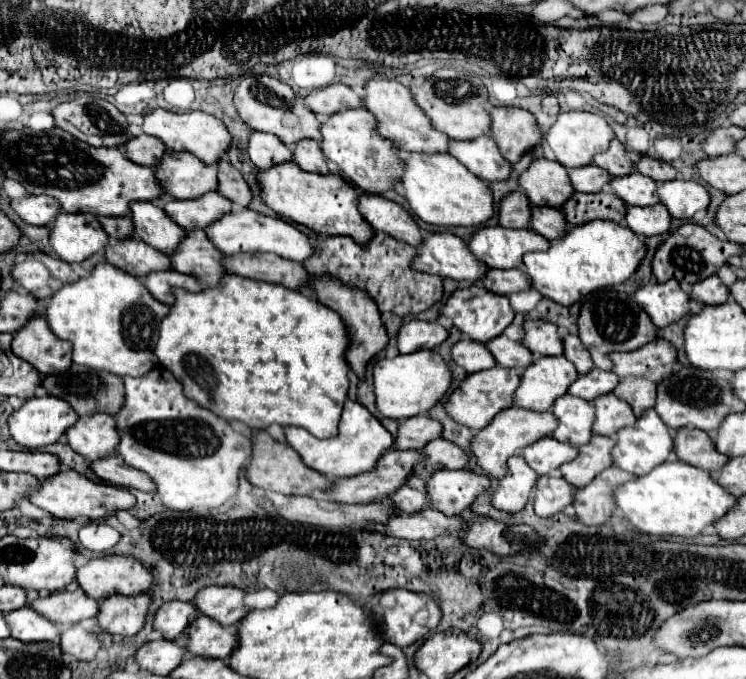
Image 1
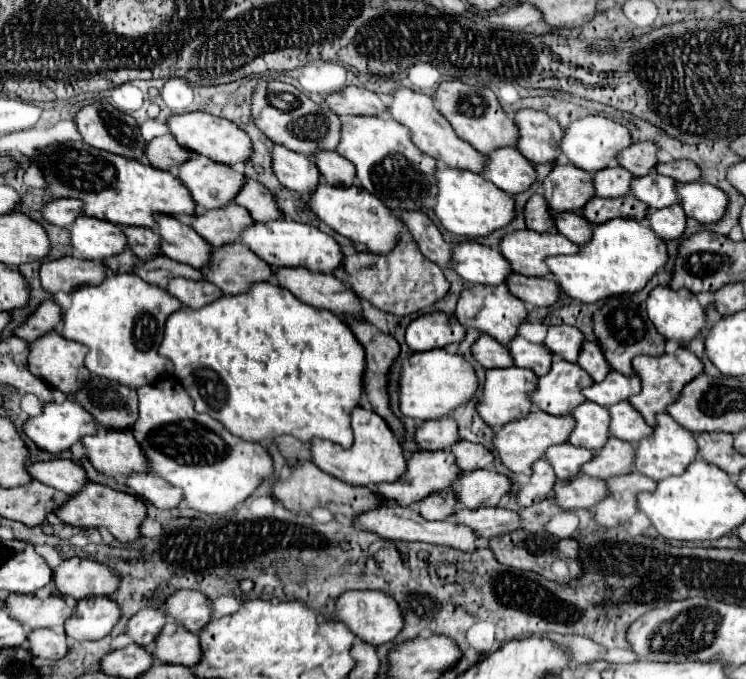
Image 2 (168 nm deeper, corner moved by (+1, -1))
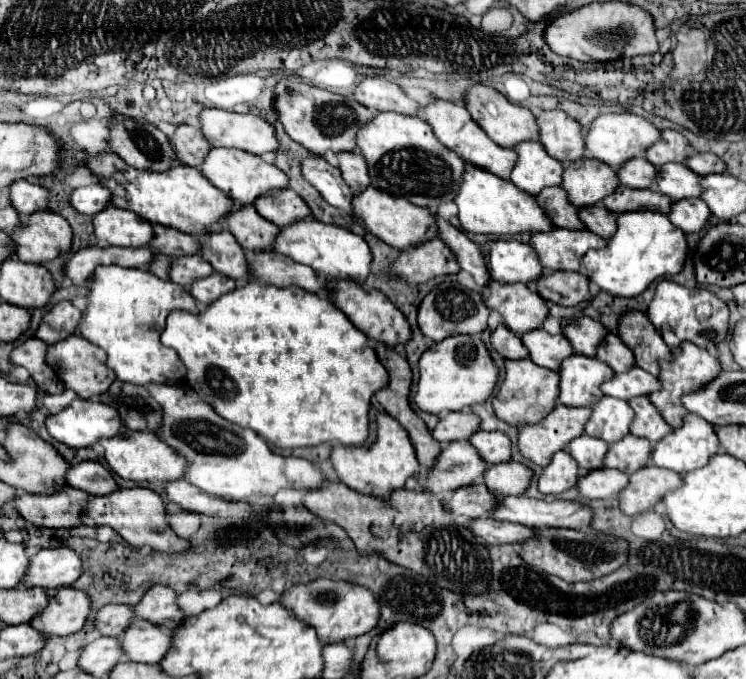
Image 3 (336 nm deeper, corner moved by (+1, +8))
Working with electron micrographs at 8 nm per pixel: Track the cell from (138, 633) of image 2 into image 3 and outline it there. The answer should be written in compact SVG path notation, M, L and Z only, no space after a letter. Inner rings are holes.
M106 605L96 615L96 629L102 635L120 637L132 625L134 617L134 607L130 605Z

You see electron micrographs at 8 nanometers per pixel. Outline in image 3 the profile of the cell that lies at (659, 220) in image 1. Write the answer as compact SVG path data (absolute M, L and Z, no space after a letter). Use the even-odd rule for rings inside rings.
M690 197L676 201L668 213L668 219L684 233L692 233L692 231L700 231L706 225L708 215L710 215L708 207L700 199Z

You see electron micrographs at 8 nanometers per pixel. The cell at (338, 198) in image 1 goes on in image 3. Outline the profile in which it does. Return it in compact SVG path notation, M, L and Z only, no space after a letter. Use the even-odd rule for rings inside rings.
M366 187L362 193L352 197L352 219L362 223L368 233L382 239L394 249L410 247L410 243L420 243L420 239L434 239L434 219L428 209L416 207L406 199L382 193L374 187Z

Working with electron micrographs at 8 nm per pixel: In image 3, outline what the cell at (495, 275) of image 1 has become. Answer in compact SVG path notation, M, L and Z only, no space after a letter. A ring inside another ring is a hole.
M554 271L544 273L534 281L536 291L542 299L558 305L578 305L588 299L588 279L576 271Z

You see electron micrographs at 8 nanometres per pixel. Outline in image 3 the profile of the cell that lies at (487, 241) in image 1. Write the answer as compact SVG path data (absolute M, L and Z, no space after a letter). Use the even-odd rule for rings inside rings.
M558 229L552 231L536 231L532 233L530 245L534 247L542 267L546 273L570 269L580 271L578 259L588 249L604 247L606 241L598 235L590 235L586 229Z

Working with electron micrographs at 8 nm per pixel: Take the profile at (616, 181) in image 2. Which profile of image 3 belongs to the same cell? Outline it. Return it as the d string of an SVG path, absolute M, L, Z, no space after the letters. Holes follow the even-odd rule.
M632 157L630 161L626 161L626 163L616 171L620 185L634 187L634 189L654 187L654 173L658 173L656 167L650 165L644 157Z

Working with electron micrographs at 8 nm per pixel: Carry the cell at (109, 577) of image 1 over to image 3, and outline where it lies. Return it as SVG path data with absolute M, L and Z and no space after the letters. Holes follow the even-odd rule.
M68 547L42 549L30 559L30 571L26 573L24 583L28 587L60 589L70 587L82 573L84 567L76 551Z

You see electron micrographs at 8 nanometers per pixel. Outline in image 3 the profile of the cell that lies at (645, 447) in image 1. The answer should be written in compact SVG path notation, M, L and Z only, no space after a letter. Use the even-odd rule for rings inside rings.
M686 413L684 419L682 419L682 427L674 429L670 435L662 437L660 441L656 441L652 445L652 463L656 467L664 467L664 469L670 469L670 471L676 471L676 473L688 473L688 471L694 471L698 467L704 467L710 459L710 455L718 453L720 451L720 443L718 443L718 437L714 433L714 427L710 423L706 423L704 419L700 419L698 415L694 413Z

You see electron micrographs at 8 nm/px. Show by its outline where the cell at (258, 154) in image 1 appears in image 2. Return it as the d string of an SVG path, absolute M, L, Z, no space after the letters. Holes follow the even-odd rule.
M274 146L272 160L274 160L274 172L286 188L302 196L314 194L314 190L320 184L320 172L314 160L310 160L304 154L292 152L284 146Z

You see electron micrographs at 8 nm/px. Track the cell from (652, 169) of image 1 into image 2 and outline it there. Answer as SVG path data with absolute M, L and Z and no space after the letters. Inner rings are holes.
M674 160L674 162L668 162L668 164L658 164L656 172L670 176L676 182L702 180L702 172L698 172L698 166L692 160Z

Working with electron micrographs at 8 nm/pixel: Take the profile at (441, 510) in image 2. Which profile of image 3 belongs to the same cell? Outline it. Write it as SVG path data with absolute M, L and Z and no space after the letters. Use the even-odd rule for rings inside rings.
M482 481L470 485L470 487L458 487L452 493L452 499L446 501L446 509L454 515L464 515L470 519L476 517L488 517L490 507L494 507L498 499L486 491L486 485Z

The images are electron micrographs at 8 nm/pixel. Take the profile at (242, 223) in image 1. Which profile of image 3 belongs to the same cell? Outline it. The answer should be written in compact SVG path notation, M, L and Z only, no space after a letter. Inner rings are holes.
M300 219L286 227L280 227L280 233L276 235L272 247L276 253L282 253L282 255L294 259L296 263L310 265L314 271L322 273L328 281L352 279L352 281L364 283L370 273L372 255L370 255L366 241L348 229L342 229L336 225L326 225L316 219Z

